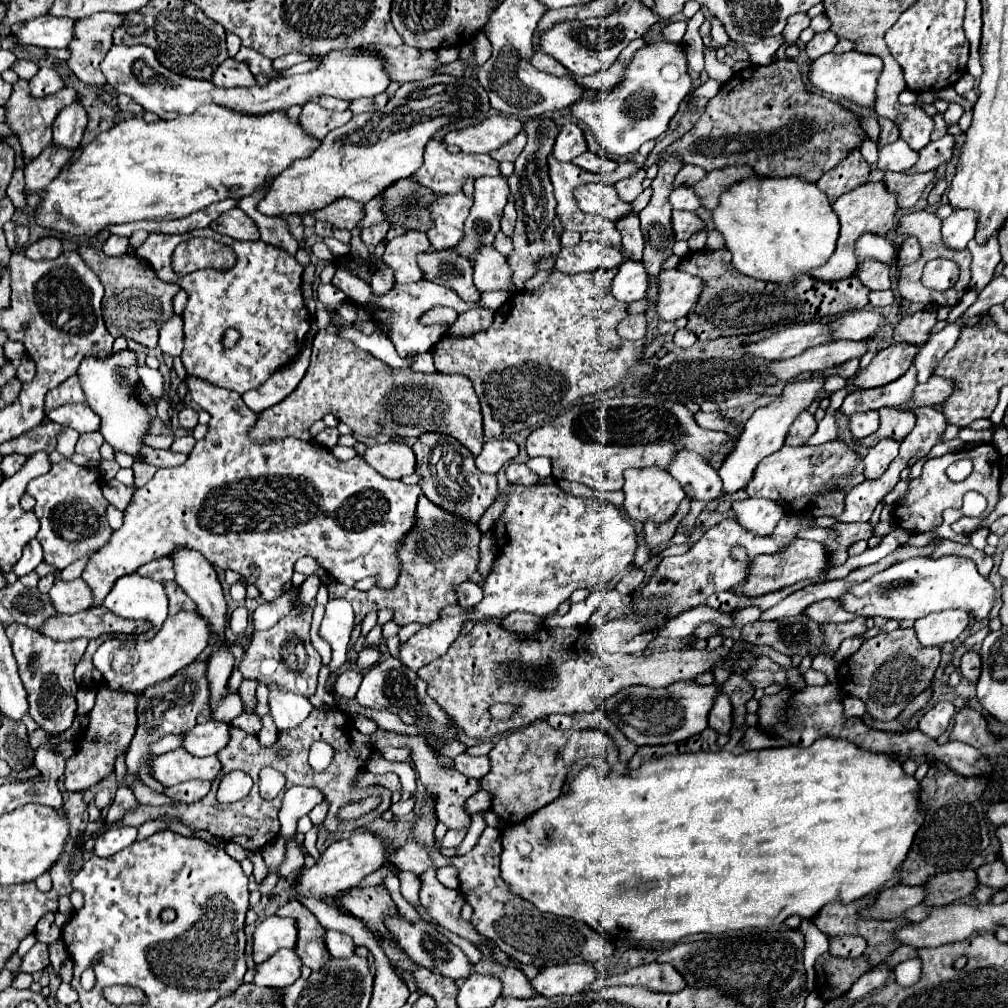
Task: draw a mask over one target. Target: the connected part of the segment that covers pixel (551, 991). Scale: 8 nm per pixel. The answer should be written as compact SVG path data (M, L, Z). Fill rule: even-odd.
M554 965L540 969L540 973L530 979L530 985L542 997L562 997L582 993L596 977L598 971L592 965Z

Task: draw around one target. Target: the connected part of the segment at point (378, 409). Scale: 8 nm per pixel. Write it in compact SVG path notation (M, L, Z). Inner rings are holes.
M330 319L330 325L324 331L318 331L312 341L312 357L310 367L300 385L288 395L284 401L272 405L272 409L266 409L264 413L258 413L256 425L248 431L254 443L264 441L278 441L284 437L296 437L302 441L310 441L310 425L324 415L332 413L338 421L346 423L356 435L362 437L376 437L376 435L388 435L388 437L420 437L422 433L436 431L444 435L452 435L460 443L466 445L468 451L474 455L482 449L482 413L478 397L472 389L472 381L464 375L444 375L444 373L414 373L410 369L392 369L386 363L378 361L370 353L356 347L352 341L346 341L338 335L342 323Z

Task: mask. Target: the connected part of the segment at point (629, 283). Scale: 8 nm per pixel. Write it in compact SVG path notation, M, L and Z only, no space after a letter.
M624 261L614 277L614 287L612 293L618 301L632 303L636 299L644 299L648 289L648 273L642 263L638 261Z

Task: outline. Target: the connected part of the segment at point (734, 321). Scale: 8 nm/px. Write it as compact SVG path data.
M704 249L688 253L678 265L678 269L704 279L704 293L700 301L692 307L692 313L688 313L686 325L686 329L696 333L700 341L712 341L730 335L752 335L824 317L832 319L854 309L864 309L868 305L868 289L858 281L858 277L824 283L800 273L800 277L796 277L796 285L772 285L756 279L754 283L742 283L742 275L736 273L736 269L732 269L730 265L728 249Z

